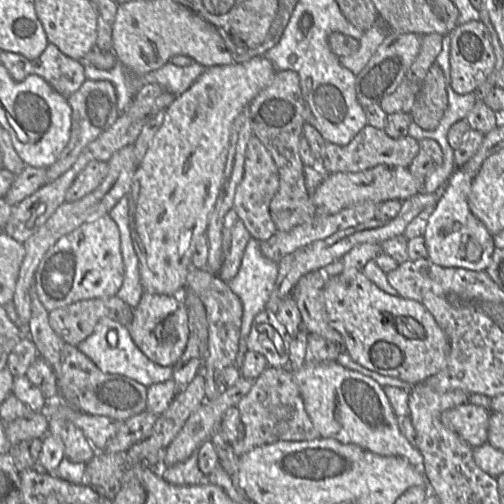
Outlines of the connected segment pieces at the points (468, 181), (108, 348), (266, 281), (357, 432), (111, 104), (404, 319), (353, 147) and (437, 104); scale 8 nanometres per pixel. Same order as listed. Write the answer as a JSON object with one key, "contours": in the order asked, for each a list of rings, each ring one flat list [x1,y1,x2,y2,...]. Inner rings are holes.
{"contours":[[[456,168,441,190,441,196,428,219,423,237,426,242,428,258,436,265,485,271,491,262,492,254,496,248,493,236,468,206,468,195,472,182,473,178,465,174,460,168],[468,240,475,240,481,246,481,255,476,261,466,258]],[[102,318,93,333,77,347,103,373,128,377,146,387,168,381,173,377,173,367,160,366,148,359,132,340,128,328,110,318]],[[253,237,248,241,237,275,227,282,242,302,239,342,245,345,255,317,266,309,278,276,277,264,263,256,260,243]],[[336,361,306,364,293,371,304,408,321,438,332,438,343,444,355,444,381,456,398,456,423,471,423,456,401,432,399,419,375,380,347,369]],[[86,79,76,92,67,97,67,100,72,112,70,138,59,158,47,168,47,183,69,170,87,145,109,129,119,117,116,90,107,80]],[[343,270,340,275,329,277,324,288,324,304,331,326,343,338,345,352,364,368,416,385,437,374,446,365,449,341,433,315,415,300,384,292,362,271]],[[366,125,346,146,327,143,318,168,325,174,338,172,355,173,372,169,379,165,395,165,409,168,420,151,419,141,406,136,400,139,389,137,384,130]],[[437,63,433,64,410,111,411,120,426,131,435,130,448,107,445,77]]]}

